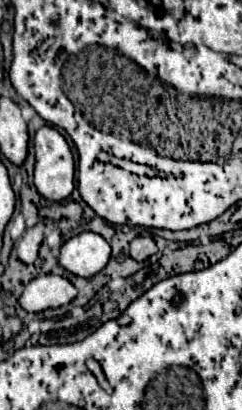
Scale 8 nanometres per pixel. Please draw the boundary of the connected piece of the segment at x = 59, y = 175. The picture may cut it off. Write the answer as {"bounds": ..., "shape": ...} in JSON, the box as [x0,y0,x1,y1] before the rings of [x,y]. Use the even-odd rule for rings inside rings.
{"bounds":[33,125,75,201],"shape":[[[45,125],[35,133],[35,171],[33,183],[47,201],[63,201],[73,193],[75,163],[65,137]]]}

